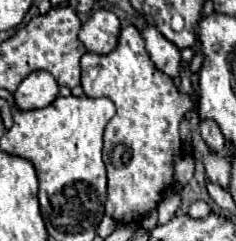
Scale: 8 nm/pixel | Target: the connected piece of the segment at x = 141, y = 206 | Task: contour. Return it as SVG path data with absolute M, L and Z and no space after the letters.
M134 26L122 28L118 46L110 54L86 52L80 66L84 94L88 98L106 96L116 106L116 116L104 130L104 164L108 172L106 214L118 224L138 224L158 206L174 180L174 164L182 158L178 124L192 110L192 100L180 94L174 80L150 62L142 36Z

